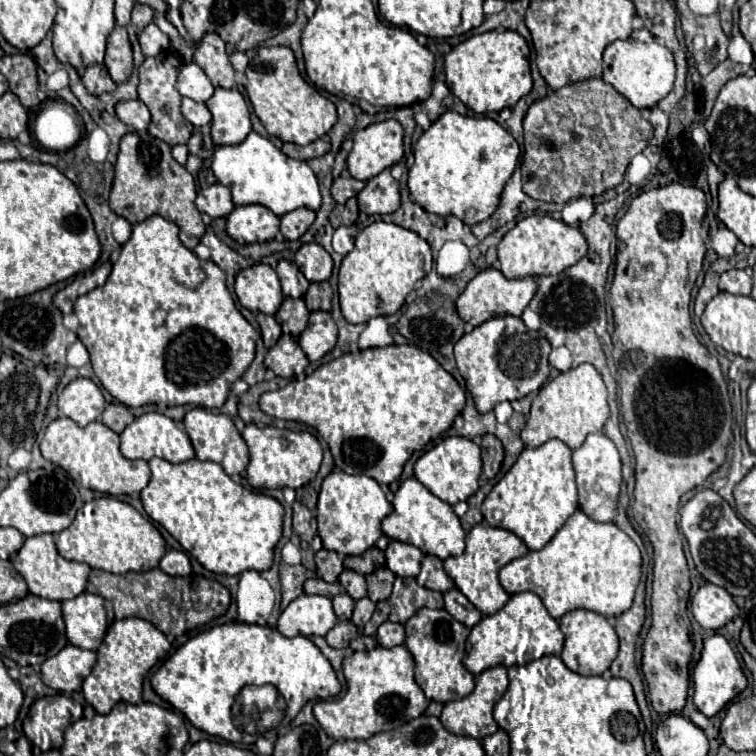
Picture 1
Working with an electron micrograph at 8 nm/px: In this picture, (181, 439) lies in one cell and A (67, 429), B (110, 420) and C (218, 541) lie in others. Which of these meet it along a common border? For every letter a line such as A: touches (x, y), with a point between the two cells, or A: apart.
A: touches (127, 457)
B: touches (126, 426)
C: touches (171, 461)

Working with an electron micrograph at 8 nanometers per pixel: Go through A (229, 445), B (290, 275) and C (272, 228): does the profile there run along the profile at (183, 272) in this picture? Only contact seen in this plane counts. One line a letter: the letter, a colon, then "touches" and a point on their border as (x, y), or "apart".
A: touches (197, 406)
B: apart
C: apart

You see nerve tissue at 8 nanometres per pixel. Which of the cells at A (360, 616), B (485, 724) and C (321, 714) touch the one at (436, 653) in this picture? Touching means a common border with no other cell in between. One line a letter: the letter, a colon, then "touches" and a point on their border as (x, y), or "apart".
A: apart
B: touches (464, 696)
C: touches (413, 673)

